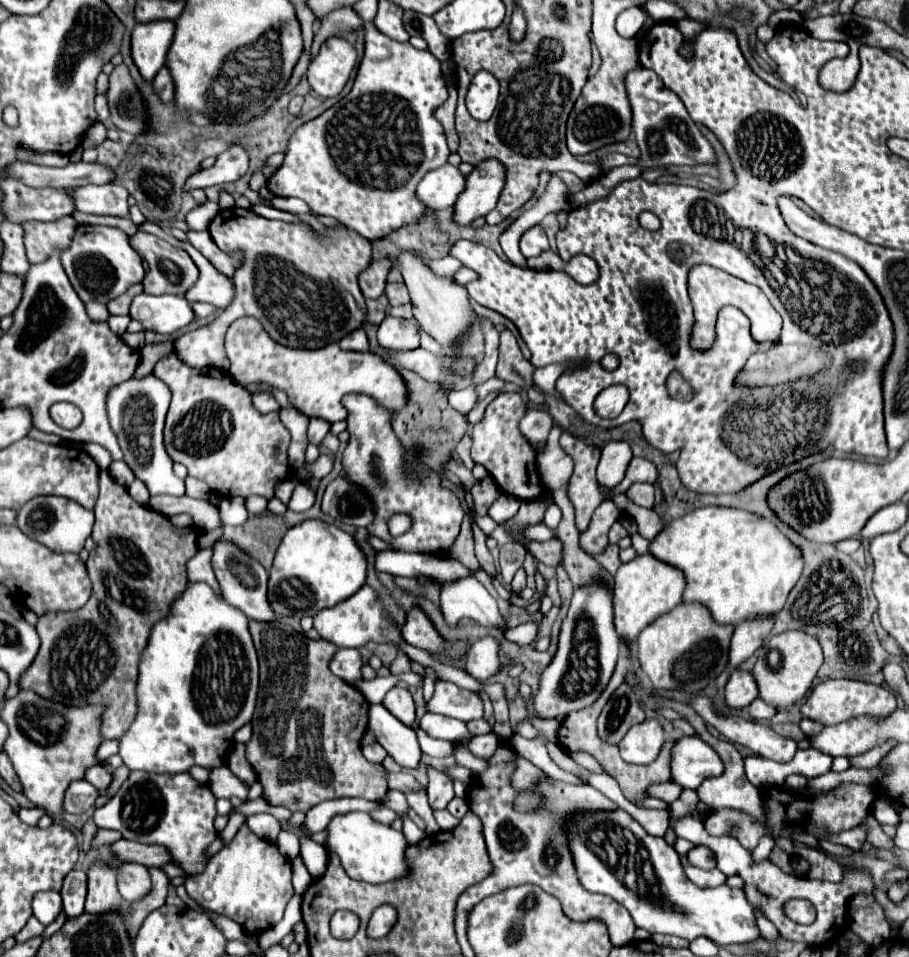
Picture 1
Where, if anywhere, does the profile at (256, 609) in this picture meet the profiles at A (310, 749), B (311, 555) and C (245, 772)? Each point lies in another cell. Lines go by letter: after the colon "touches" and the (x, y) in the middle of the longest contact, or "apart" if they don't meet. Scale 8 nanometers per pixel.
A: touches (263, 622)
B: touches (267, 588)
C: apart

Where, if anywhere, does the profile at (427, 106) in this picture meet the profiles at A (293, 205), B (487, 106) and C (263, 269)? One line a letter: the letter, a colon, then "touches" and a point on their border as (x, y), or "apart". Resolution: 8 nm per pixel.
A: touches (297, 198)
B: apart
C: touches (357, 232)

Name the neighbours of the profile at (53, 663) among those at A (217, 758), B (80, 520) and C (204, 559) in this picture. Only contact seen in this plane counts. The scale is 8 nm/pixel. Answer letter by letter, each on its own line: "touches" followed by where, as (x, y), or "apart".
A: touches (142, 654)
B: touches (93, 523)
C: touches (186, 564)

